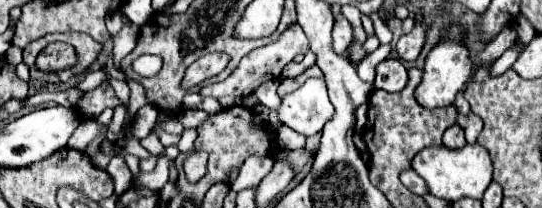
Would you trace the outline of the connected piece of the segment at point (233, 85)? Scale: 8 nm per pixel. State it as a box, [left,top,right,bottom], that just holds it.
[201,23,309,97]

